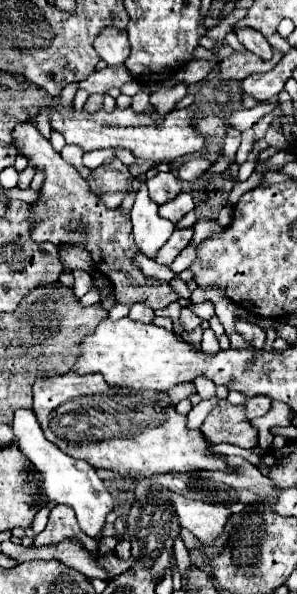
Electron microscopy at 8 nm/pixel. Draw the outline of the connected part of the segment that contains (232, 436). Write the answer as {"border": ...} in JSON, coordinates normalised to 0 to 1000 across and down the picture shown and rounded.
{"border":[[[747,673],[673,717],[680,734],[700,744],[768,744],[808,754],[855,754],[869,744],[869,727],[842,710],[828,710],[815,684],[822,680],[781,684]]]}

